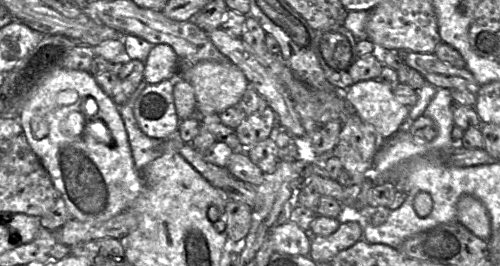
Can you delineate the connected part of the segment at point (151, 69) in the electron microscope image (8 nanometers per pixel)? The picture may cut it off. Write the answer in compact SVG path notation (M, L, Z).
M154 45L145 61L144 81L157 84L163 80L178 78L180 61L177 53L169 45Z

